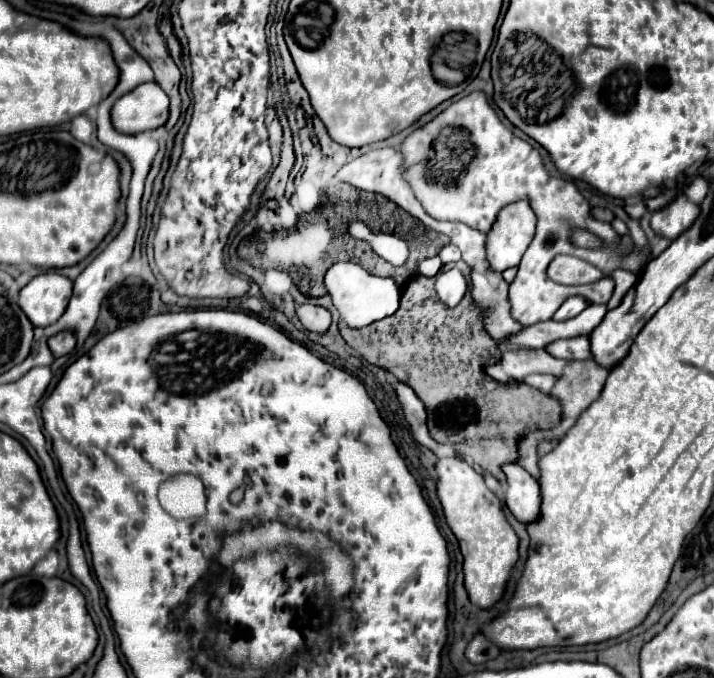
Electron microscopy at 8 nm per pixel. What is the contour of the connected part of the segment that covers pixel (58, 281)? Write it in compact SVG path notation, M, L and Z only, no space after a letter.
M43 273L21 289L19 305L35 327L47 327L63 315L71 299L73 281L59 273Z

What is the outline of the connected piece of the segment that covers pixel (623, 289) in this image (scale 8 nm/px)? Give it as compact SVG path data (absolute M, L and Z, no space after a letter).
M615 269L613 271L613 279L615 279L615 291L613 291L613 297L607 303L609 309L617 307L621 303L623 295L635 285L635 273L631 273L627 269Z

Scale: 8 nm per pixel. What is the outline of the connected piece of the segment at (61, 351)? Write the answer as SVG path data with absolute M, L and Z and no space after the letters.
M69 331L57 333L49 339L49 349L51 349L53 357L63 357L63 355L71 353L73 347L75 347L75 335Z

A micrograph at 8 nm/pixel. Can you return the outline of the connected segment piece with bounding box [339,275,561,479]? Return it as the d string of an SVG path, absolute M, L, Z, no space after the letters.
M417 275L405 285L395 315L361 329L339 323L339 331L363 359L415 387L427 409L427 427L435 441L463 443L463 455L497 479L505 477L501 465L515 461L521 433L559 423L561 407L551 395L523 383L499 383L485 373L485 367L495 363L501 353L481 325L481 309L473 303L471 291L455 309L449 309L435 293L435 277Z

